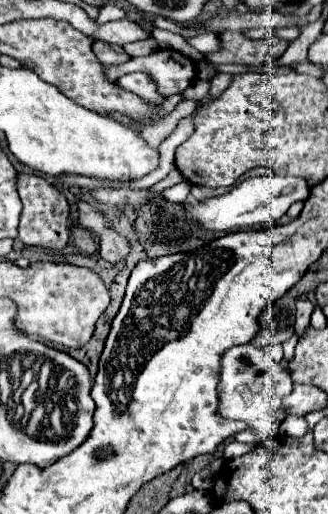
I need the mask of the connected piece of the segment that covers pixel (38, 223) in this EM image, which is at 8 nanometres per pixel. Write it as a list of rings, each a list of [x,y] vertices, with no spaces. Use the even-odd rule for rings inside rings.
[[[18,175],[18,193],[22,199],[18,239],[26,245],[42,245],[50,249],[64,249],[68,243],[68,217],[70,205],[66,197],[56,191],[44,177],[38,175]]]

